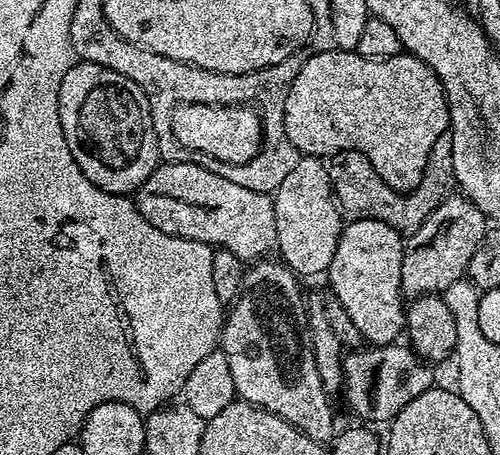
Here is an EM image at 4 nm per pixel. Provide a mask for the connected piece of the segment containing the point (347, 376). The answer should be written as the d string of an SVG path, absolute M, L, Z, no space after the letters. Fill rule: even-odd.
M400 341L376 345L371 349L356 349L344 356L342 397L360 418L357 420L367 421L372 425L387 424L399 411L406 409L406 405L414 401L414 397L426 393L434 386L431 370L433 368L411 346Z

